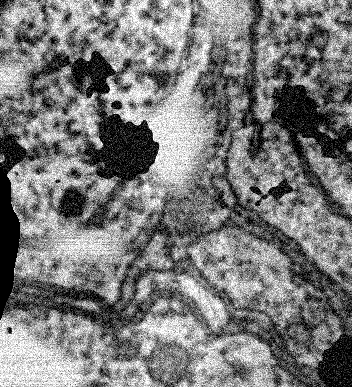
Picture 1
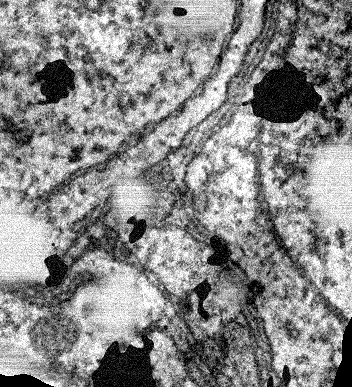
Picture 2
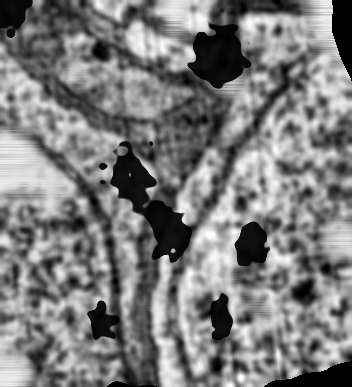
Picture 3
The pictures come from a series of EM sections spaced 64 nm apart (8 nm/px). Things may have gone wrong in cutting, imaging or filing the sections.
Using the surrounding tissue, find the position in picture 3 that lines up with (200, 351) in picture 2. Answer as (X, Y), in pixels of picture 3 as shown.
(69, 17)

